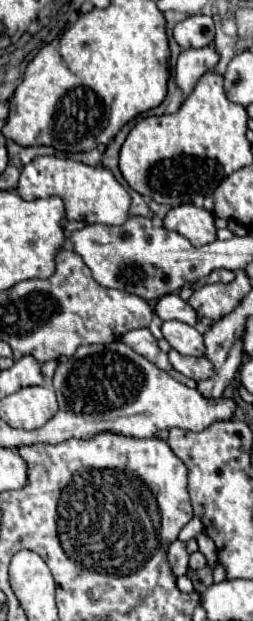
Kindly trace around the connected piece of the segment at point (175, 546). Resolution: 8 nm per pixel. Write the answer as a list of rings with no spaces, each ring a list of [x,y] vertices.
[[[176,540],[170,544],[168,548],[168,564],[174,572],[174,576],[184,576],[188,572],[188,552],[186,552],[186,544]]]

